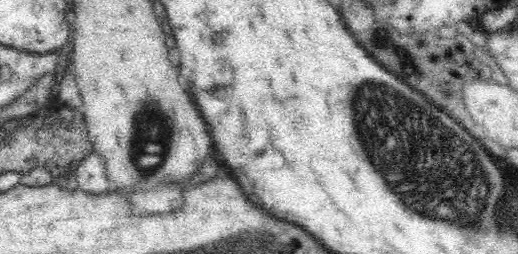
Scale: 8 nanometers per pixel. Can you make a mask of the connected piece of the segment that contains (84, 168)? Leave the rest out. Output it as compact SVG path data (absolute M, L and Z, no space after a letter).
M95 151L78 162L73 174L78 182L78 188L85 192L105 194L109 190L109 180L105 173L105 159Z

